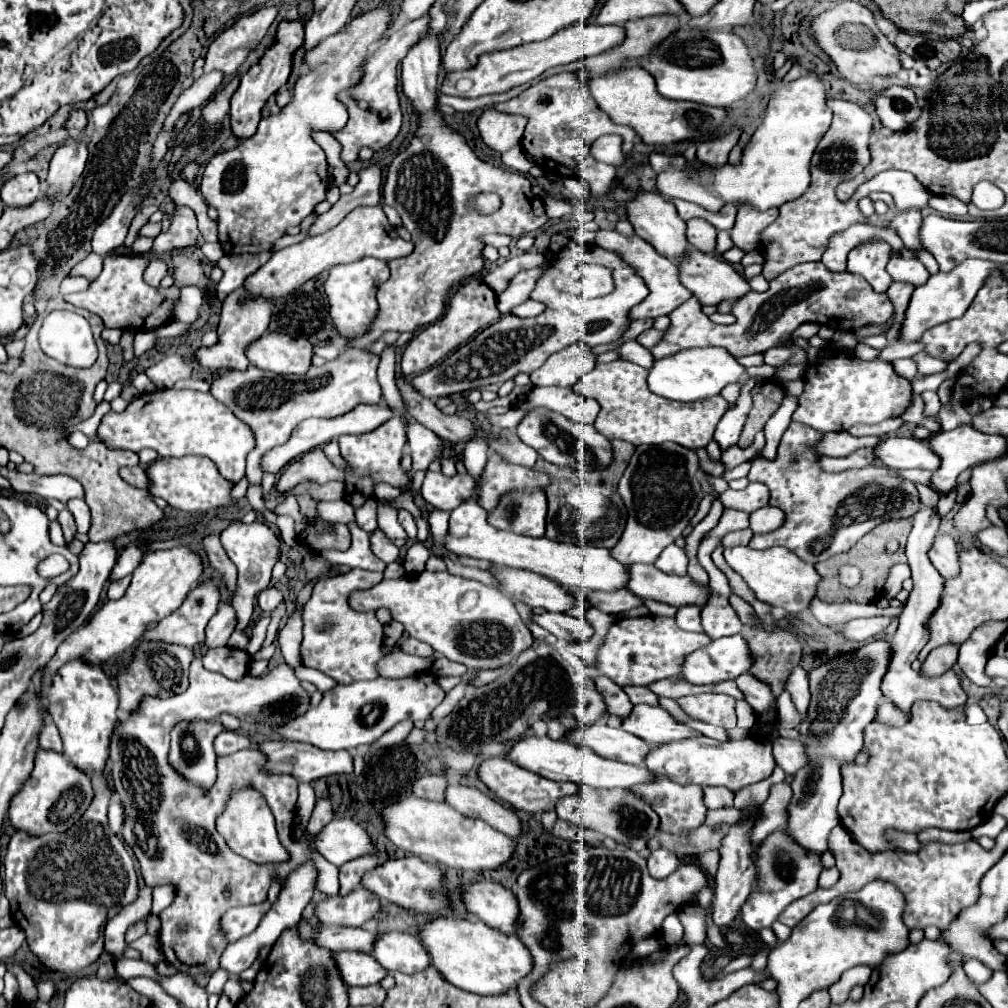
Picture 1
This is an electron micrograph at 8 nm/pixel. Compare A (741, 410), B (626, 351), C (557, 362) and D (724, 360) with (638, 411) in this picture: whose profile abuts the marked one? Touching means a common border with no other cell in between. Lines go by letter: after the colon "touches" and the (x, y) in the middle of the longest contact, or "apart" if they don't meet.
A: touches (718, 423)
B: touches (634, 362)
C: touches (584, 374)
D: touches (672, 399)

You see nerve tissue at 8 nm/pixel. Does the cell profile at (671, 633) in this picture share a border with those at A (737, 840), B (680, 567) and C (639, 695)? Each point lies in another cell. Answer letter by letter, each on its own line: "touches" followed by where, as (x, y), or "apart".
A: apart
B: apart
C: touches (634, 685)

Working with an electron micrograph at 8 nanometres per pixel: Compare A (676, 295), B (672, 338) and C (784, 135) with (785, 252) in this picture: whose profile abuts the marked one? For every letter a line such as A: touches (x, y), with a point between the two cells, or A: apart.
A: apart
B: touches (794, 266)
C: touches (813, 156)

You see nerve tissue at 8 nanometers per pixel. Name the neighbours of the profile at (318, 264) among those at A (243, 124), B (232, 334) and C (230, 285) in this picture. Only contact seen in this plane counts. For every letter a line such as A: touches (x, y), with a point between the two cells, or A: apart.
A: apart
B: touches (265, 298)
C: touches (257, 269)

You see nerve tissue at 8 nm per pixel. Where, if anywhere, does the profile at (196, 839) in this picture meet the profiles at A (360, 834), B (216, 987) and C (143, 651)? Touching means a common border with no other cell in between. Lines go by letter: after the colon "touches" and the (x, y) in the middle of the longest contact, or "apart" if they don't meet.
A: touches (323, 856)
B: touches (210, 976)
C: touches (169, 696)

